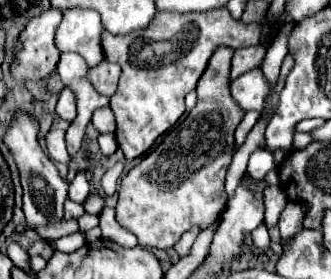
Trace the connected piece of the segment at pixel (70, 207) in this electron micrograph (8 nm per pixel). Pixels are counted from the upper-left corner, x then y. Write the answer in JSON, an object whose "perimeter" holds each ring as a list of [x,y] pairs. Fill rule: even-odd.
{"perimeter":[[[68,197],[64,203],[64,218],[71,219],[71,218],[79,218],[85,213],[83,205],[78,204]]]}

